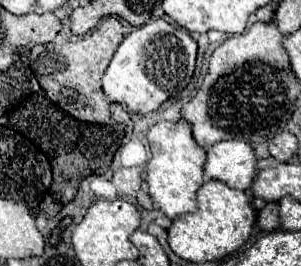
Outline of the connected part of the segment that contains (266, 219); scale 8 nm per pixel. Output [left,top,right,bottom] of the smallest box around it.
[258,202,280,232]

